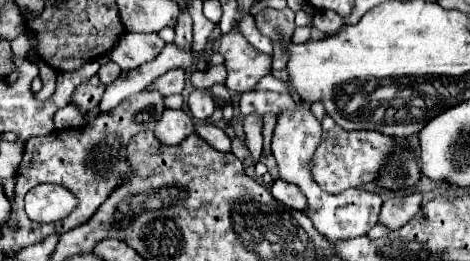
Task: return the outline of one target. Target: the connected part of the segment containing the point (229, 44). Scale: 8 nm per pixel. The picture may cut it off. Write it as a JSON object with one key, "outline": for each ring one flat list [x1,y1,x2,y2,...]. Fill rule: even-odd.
{"outline":[[239,32,221,34,213,50,225,56,227,88,235,94,255,90,255,84,271,72,273,58,255,50]]}

